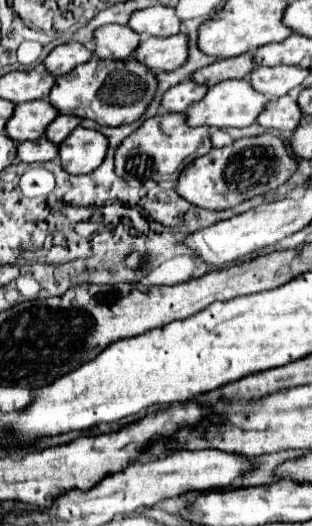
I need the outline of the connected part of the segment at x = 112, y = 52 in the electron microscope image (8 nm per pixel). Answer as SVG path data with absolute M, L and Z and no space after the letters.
M103 25L93 33L95 49L93 55L99 59L127 59L139 45L139 35L135 35L127 25Z

